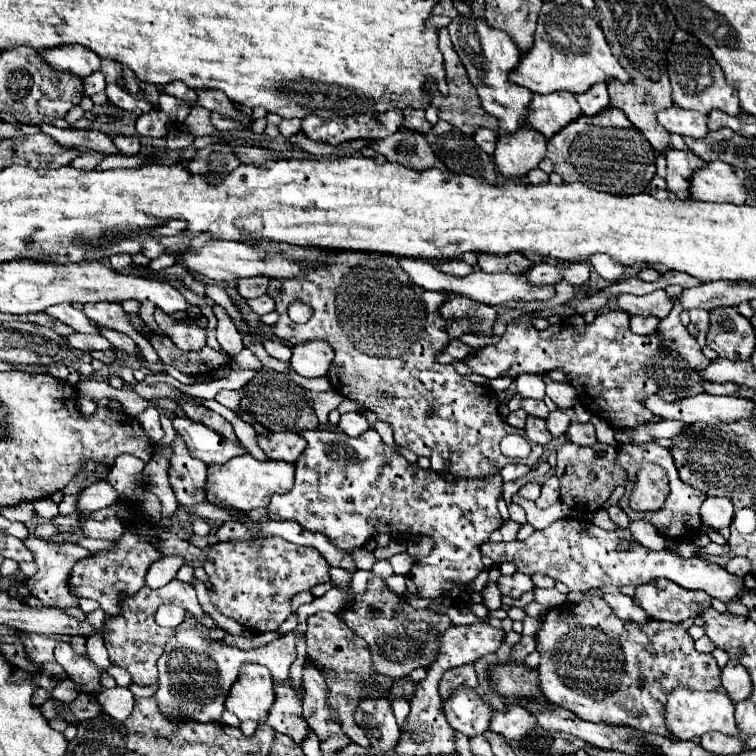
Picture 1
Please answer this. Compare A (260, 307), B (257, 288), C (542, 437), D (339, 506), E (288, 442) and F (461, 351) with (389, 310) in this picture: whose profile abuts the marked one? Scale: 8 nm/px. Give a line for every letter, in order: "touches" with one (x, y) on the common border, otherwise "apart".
A: touches (272, 300)
B: touches (268, 285)
C: touches (538, 443)
D: touches (479, 476)
E: apart
F: touches (439, 352)

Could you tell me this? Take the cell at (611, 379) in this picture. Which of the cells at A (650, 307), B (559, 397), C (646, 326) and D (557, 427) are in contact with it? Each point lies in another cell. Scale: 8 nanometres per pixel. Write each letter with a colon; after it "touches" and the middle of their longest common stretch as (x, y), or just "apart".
A: touches (669, 312)
B: touches (574, 389)
C: touches (641, 334)
D: apart

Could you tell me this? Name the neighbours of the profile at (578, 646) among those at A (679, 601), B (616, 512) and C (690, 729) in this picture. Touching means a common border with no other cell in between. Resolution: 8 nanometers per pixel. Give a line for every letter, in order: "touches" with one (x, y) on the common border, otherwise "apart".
A: touches (665, 620)
B: apart
C: touches (667, 702)

